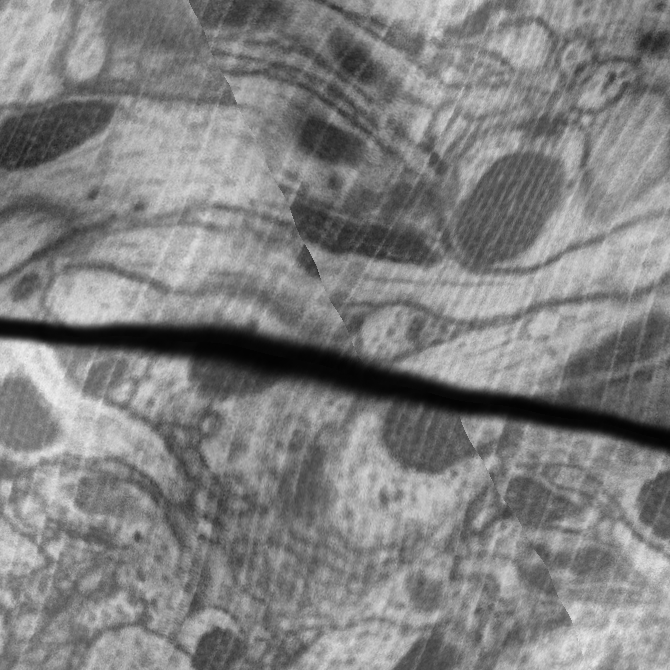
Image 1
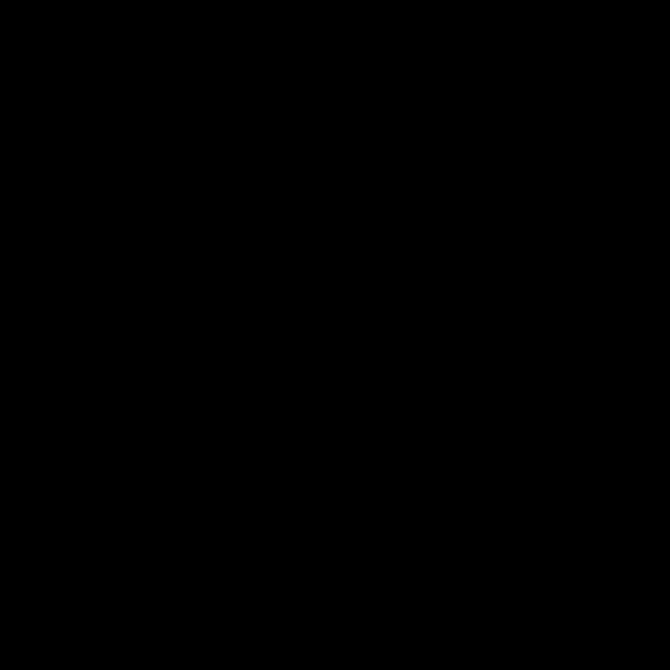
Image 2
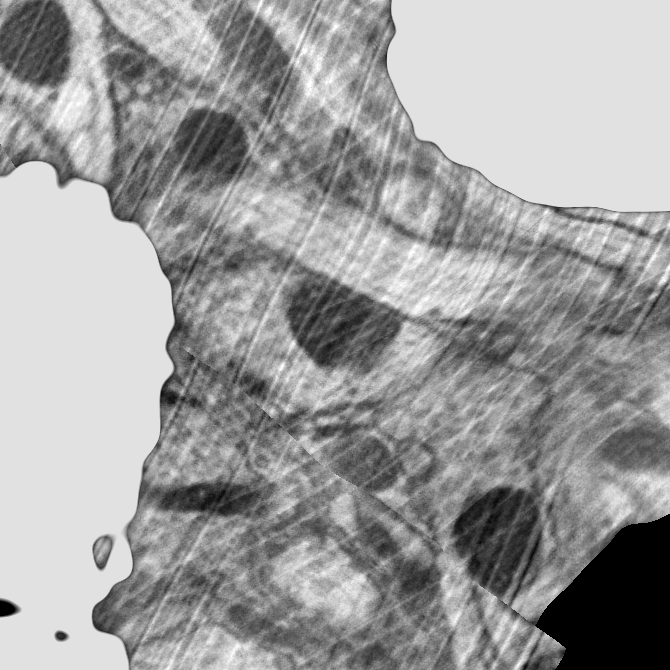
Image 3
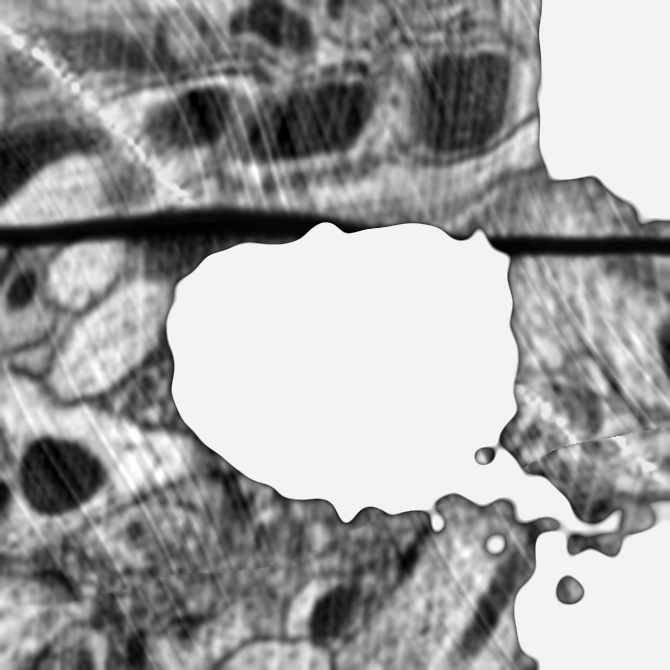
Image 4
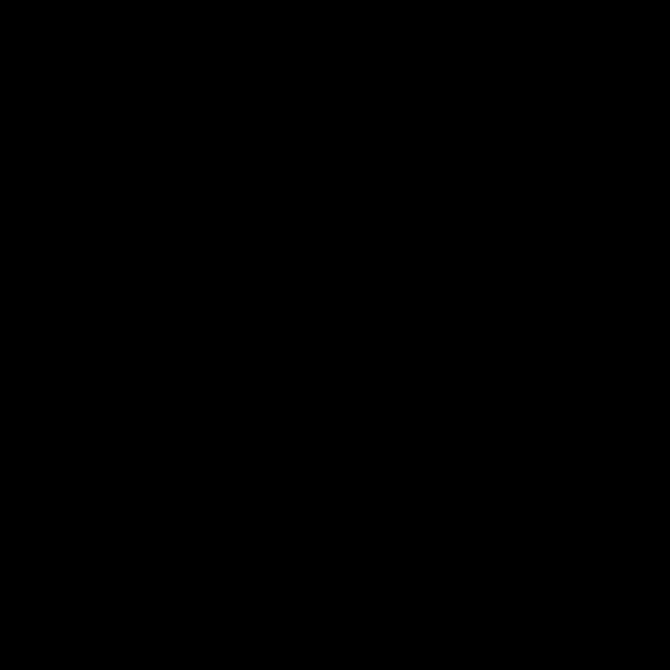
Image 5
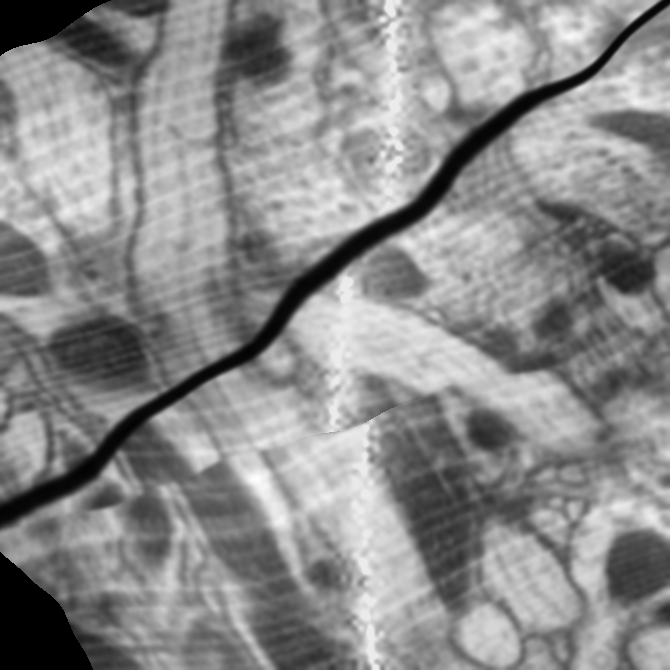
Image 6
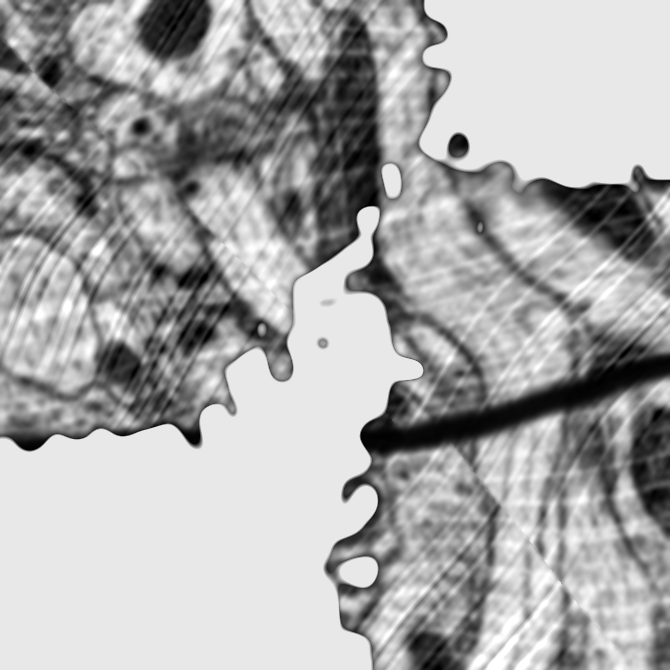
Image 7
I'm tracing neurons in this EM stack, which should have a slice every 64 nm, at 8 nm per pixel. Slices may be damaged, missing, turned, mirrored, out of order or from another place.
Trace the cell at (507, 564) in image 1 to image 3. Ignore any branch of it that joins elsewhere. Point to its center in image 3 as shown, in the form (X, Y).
(341, 517)

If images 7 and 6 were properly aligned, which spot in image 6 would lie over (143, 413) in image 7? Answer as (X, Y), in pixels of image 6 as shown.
(595, 226)

